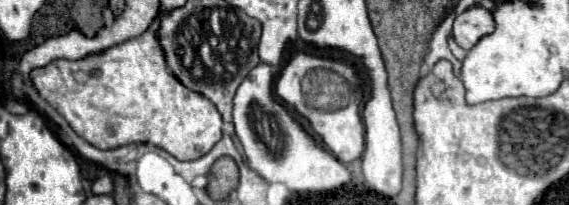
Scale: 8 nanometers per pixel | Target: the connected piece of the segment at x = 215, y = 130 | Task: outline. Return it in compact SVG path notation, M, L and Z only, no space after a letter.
M155 19L143 35L125 41L123 45L113 45L103 53L91 53L91 57L83 57L79 61L51 61L45 67L33 69L29 77L37 93L63 117L67 115L67 123L73 127L73 131L97 149L115 149L129 143L151 143L165 149L179 161L193 161L211 151L221 139L221 117L209 99L189 91L169 73L155 37L157 27L159 19Z

